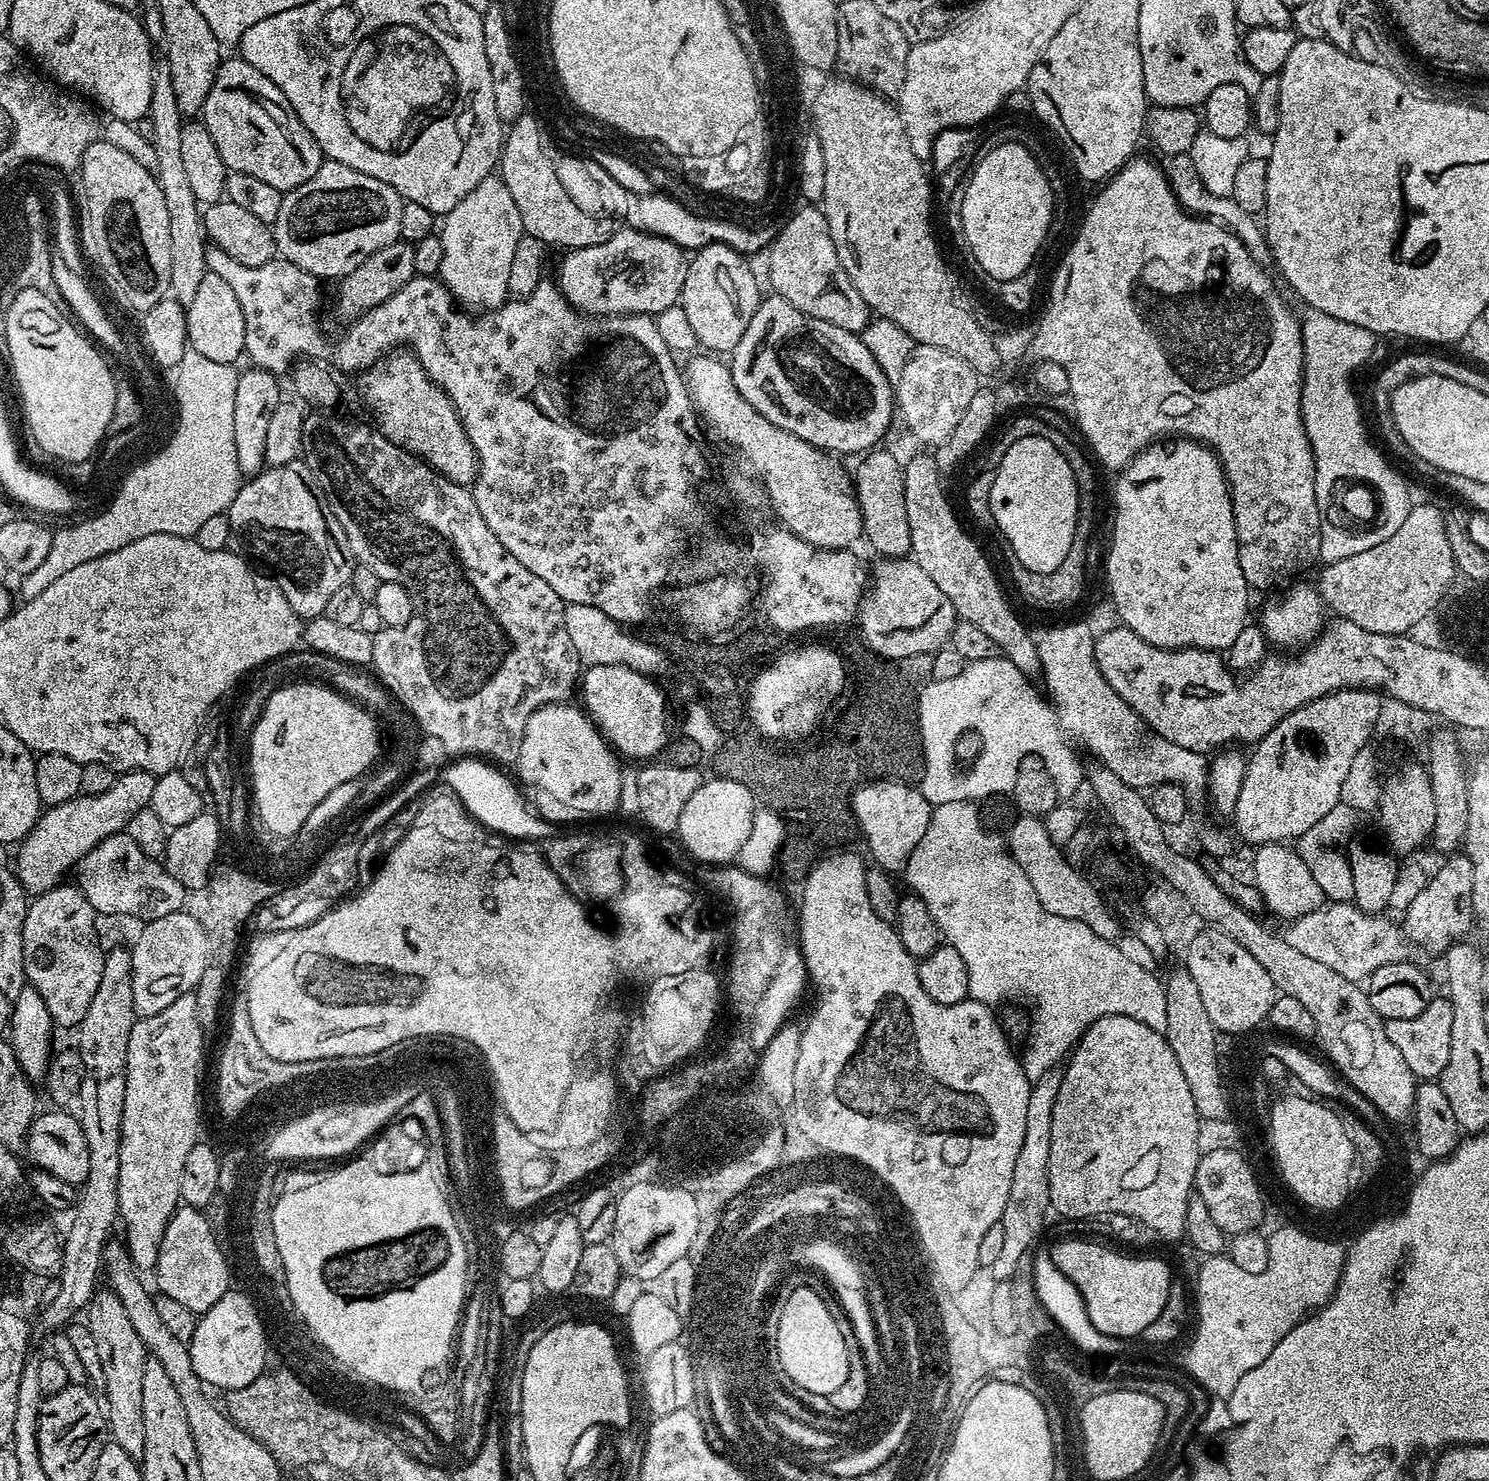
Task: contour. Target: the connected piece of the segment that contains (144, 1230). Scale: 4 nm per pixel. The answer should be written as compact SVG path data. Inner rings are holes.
M195 995L180 996L166 1010L162 1010L153 1016L140 1016L133 1022L130 1030L129 1052L126 1056L126 1096L125 1109L122 1110L121 1122L121 1162L118 1164L118 1208L119 1219L124 1220L124 1228L128 1231L126 1243L128 1245L128 1255L136 1263L137 1269L155 1269L158 1262L158 1250L162 1242L162 1234L170 1222L170 1218L176 1213L178 1205L181 1203L180 1187L182 1186L182 1166L186 1166L186 1154L201 1139L200 1136L200 1067L204 1064L204 1036L206 1030L200 1025L200 1015L198 1014L198 1002Z

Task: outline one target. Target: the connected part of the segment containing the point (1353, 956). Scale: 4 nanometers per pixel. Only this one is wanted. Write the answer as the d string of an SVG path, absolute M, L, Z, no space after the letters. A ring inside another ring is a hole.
M1325 902L1310 914L1291 921L1282 935L1285 942L1298 950L1298 954L1306 954L1306 958L1323 962L1330 966L1330 970L1342 974L1342 978L1364 982L1382 966L1403 964L1413 959L1412 941L1404 935L1403 927L1397 921L1395 924L1386 917L1375 912L1363 912L1352 902Z

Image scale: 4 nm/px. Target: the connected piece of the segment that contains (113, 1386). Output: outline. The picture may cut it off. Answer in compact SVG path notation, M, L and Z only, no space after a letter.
M100 1288L95 1291L86 1309L86 1320L102 1363L102 1387L106 1390L104 1406L109 1435L113 1443L131 1457L143 1459L145 1452L145 1418L142 1411L143 1375L148 1365L148 1351L131 1325L130 1316L115 1291Z

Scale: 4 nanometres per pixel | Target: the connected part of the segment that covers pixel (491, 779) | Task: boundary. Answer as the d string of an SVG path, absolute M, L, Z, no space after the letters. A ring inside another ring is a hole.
M456 758L443 769L442 780L462 801L464 809L489 832L521 842L544 840L550 832L547 822L524 801L523 794L499 770L480 758Z

